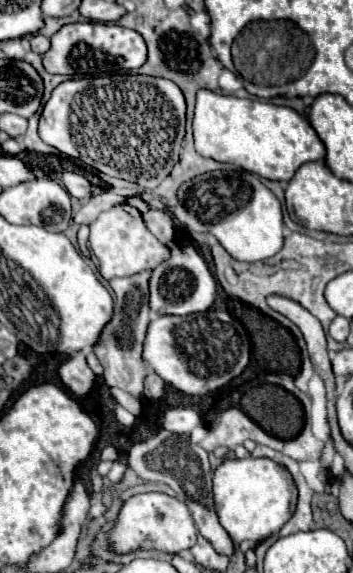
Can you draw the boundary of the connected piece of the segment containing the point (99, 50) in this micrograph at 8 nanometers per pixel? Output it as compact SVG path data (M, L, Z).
M76 22L62 26L52 36L52 46L44 54L44 68L50 74L68 74L80 78L96 78L120 70L140 68L146 62L144 38L130 28L102 22Z

